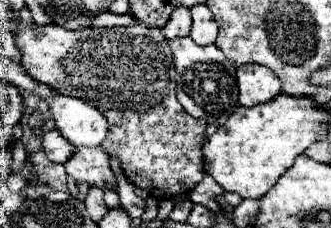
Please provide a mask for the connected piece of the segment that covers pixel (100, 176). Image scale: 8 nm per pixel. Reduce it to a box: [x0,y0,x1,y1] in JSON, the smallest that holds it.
[65,147,117,191]

